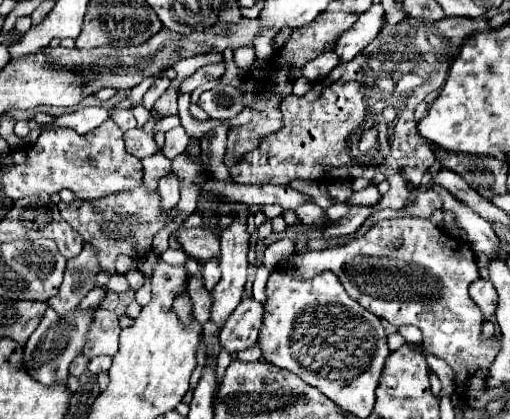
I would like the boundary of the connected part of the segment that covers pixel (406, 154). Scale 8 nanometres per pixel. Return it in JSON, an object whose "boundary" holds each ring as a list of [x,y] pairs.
{"boundary":[[[405,18],[399,24],[385,24],[377,38],[365,46],[365,50],[361,50],[351,62],[333,68],[331,74],[315,82],[305,96],[289,94],[281,100],[281,130],[261,138],[255,150],[247,152],[235,166],[229,166],[233,182],[247,186],[289,184],[297,178],[333,182],[339,178],[351,178],[355,166],[385,166],[403,170],[409,182],[419,186],[425,170],[437,162],[437,154],[435,146],[421,138],[413,112],[429,92],[439,90],[445,84],[449,66],[461,50],[461,20],[463,18],[445,18],[439,22],[425,22],[417,18]]]}

